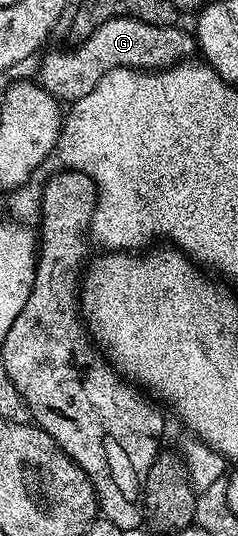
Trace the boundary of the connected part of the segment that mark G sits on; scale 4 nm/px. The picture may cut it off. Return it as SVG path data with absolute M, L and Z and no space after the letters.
M115 17L99 25L73 49L43 54L38 65L38 81L51 97L61 103L71 103L90 95L94 87L112 69L143 69L163 71L169 65L191 58L197 52L195 36L179 24L151 25L136 17Z

